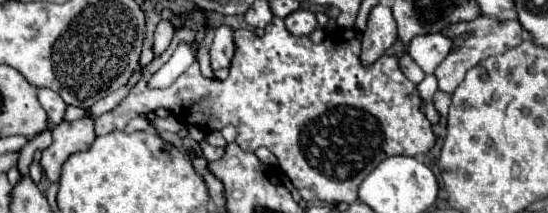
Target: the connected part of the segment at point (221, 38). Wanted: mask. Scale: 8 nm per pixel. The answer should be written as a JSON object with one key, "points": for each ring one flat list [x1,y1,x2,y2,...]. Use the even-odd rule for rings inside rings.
{"points":[[220,25,214,35,214,43,210,47,210,59,212,59,212,69,222,69,230,67,230,61,234,57,234,29,230,25]]}

